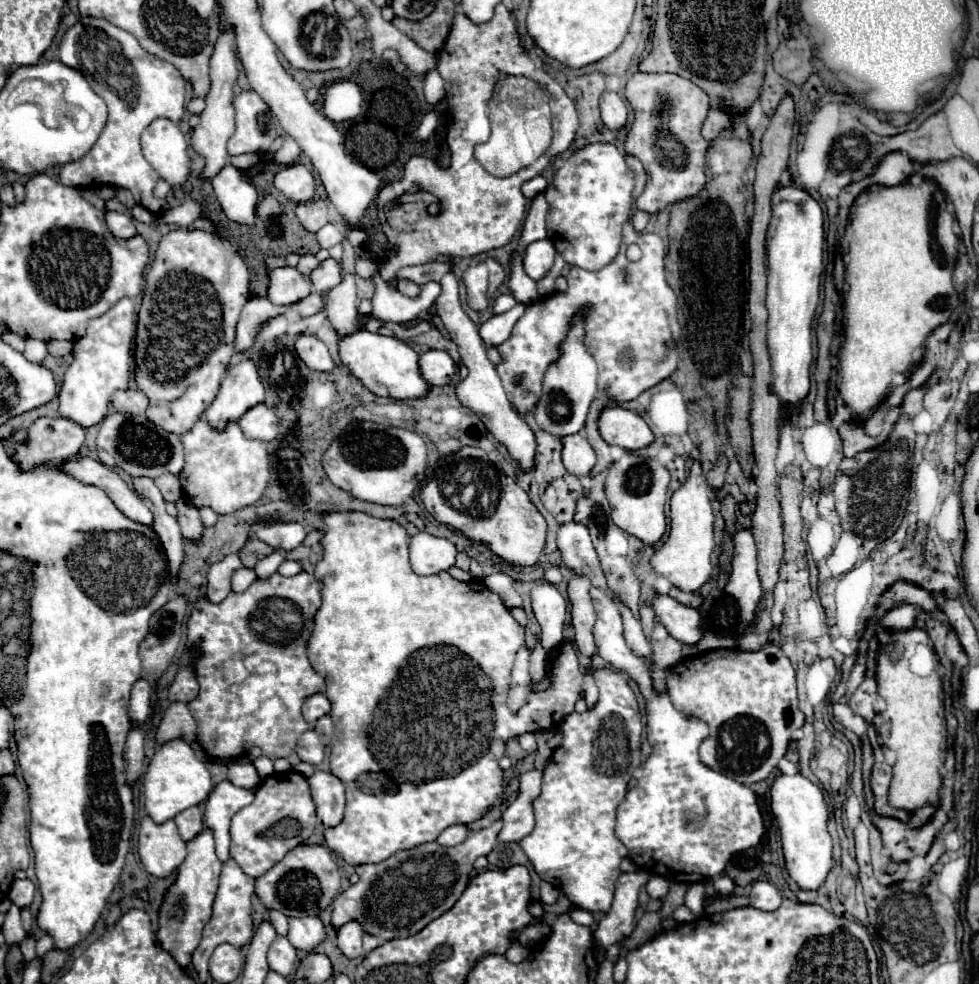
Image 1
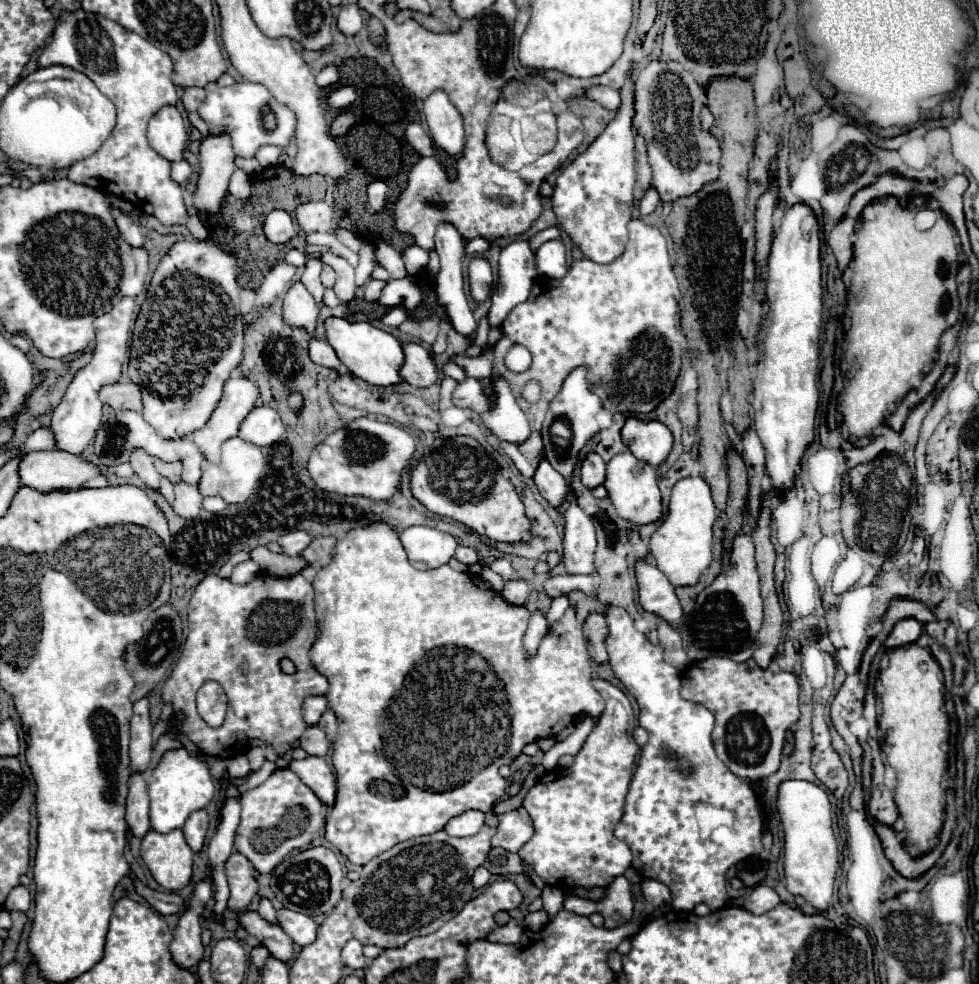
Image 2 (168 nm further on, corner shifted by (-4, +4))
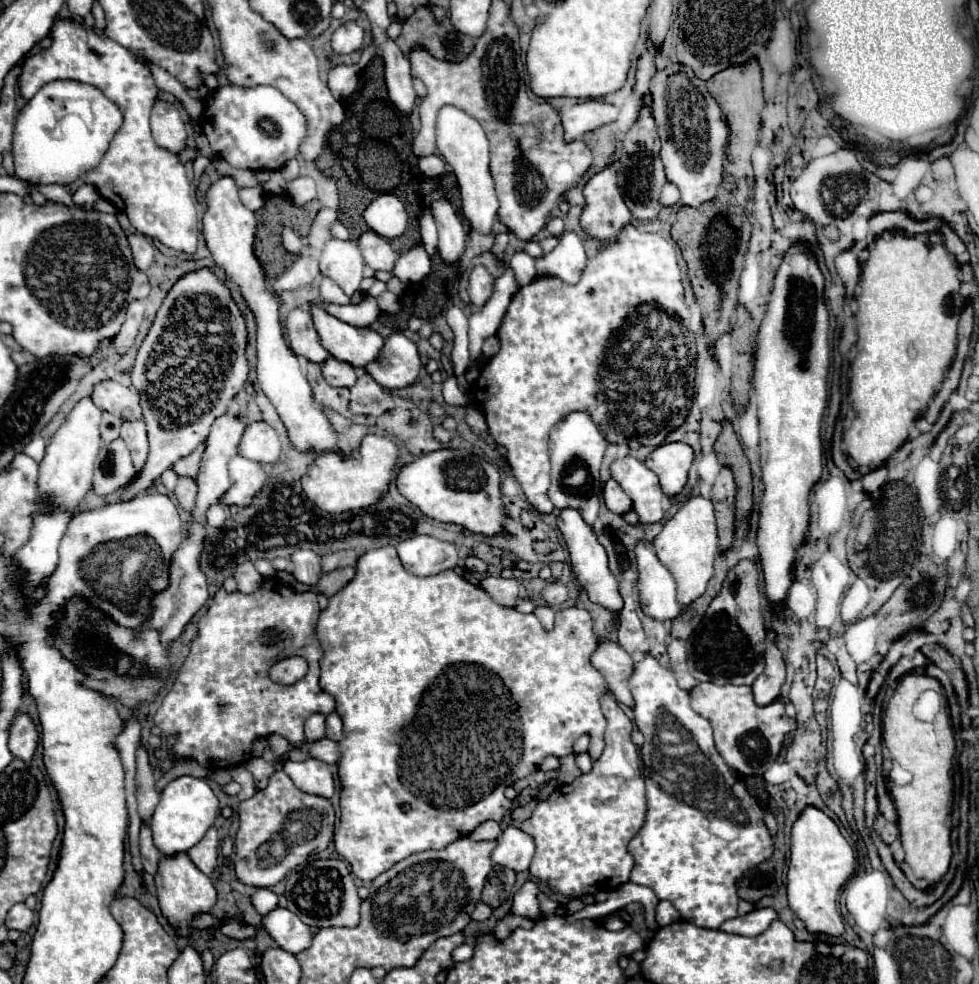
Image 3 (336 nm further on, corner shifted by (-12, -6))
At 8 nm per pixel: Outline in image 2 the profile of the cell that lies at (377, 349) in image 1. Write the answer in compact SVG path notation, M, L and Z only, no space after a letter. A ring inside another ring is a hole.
M326 318L326 340L334 348L340 362L356 376L374 386L390 386L398 384L400 380L400 366L404 362L402 342L396 340L392 334L372 326L370 322L348 322L346 318Z

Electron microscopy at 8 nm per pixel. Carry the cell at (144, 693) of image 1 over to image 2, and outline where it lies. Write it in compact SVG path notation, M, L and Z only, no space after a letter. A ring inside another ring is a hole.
M148 698L134 704L134 716L130 720L130 770L146 772L152 756L152 724L148 712Z

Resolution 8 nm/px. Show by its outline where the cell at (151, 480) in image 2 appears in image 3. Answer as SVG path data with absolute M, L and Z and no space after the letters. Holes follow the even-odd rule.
M142 420L124 422L120 436L124 438L124 442L128 444L128 448L130 448L130 452L132 452L132 460L134 460L136 472L140 472L140 470L144 468L144 464L146 464L146 458L148 458L146 424L144 424Z

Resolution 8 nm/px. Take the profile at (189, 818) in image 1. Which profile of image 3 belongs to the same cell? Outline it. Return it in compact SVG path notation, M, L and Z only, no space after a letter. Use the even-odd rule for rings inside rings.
M214 826L204 834L204 838L196 846L192 846L192 850L188 850L188 856L198 870L202 870L204 874L212 874L218 858L218 834Z

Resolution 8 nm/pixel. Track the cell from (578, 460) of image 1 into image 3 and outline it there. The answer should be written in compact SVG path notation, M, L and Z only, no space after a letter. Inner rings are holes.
M610 478L610 480L604 484L604 488L602 488L602 498L604 498L606 508L612 510L612 512L616 512L616 514L624 514L624 512L632 510L630 498L626 496L626 492L620 488L620 484L618 484L614 478Z

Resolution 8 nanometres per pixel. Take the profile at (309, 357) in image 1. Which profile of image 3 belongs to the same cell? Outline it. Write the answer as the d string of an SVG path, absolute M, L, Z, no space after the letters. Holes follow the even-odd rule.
M330 356L322 364L322 374L324 374L324 378L330 386L352 386L358 378L358 374L352 366L348 366L346 362L336 360L334 356Z

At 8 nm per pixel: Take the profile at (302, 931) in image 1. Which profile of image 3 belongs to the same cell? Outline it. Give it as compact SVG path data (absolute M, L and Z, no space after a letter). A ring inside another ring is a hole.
M276 908L262 918L262 928L278 942L278 946L290 954L300 954L312 944L312 928L306 926L296 914L286 908Z

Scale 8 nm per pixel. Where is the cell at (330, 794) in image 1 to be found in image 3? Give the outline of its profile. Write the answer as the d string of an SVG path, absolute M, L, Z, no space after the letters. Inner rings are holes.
M308 758L306 762L284 762L284 772L292 778L296 788L316 794L322 798L332 798L334 794L334 778L328 764Z

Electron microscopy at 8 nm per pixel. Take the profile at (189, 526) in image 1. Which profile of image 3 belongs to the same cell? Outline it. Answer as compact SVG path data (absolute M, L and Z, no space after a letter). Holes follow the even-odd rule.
M178 478L178 484L176 484L174 494L176 494L178 504L180 504L182 510L186 510L186 512L192 512L194 510L196 492L198 492L196 482L192 482L190 478Z

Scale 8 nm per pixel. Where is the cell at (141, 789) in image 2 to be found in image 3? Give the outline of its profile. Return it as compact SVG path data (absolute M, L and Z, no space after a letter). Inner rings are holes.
M142 822L140 826L140 858L144 864L144 870L150 874L156 874L156 862L160 860L160 850L152 842L152 830L148 822Z

